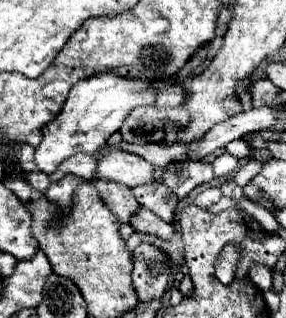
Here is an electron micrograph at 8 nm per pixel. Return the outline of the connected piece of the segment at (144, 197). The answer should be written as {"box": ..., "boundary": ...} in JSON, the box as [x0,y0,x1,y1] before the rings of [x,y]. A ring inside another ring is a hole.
{"box":[132,184,178,222],"boundary":[[[144,184],[144,186],[138,186],[138,188],[132,188],[132,192],[138,198],[140,206],[152,210],[164,222],[172,222],[178,198],[174,198],[174,194],[170,194],[168,186],[164,186],[164,184]]]}

